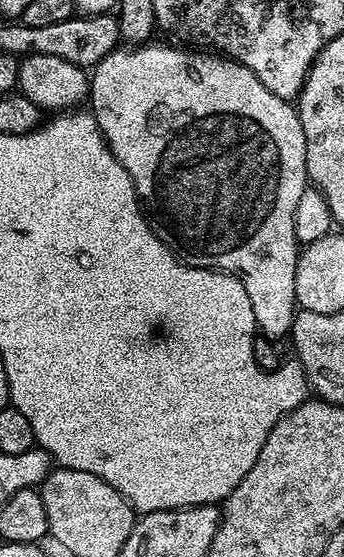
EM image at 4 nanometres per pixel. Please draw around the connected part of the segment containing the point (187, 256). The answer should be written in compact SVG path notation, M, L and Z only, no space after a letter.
M151 41L146 45L120 46L107 54L93 68L89 75L90 114L94 115L97 121L99 131L107 141L107 148L129 173L135 192L145 204L163 244L170 251L174 251L188 267L218 269L220 272L237 277L237 281L245 285L245 293L249 293L255 325L261 332L262 338L282 340L282 335L283 338L290 336L297 310L295 278L301 247L295 242L293 213L297 210L297 200L309 185L305 161L305 129L301 129L299 112L288 100L277 97L277 93L269 93L269 89L265 89L265 85L261 85L261 81L257 81L257 77L249 69L245 69L245 65L235 62L234 59L226 58L219 53L204 53L199 49L184 49L179 45L166 47L163 43L155 42Z

